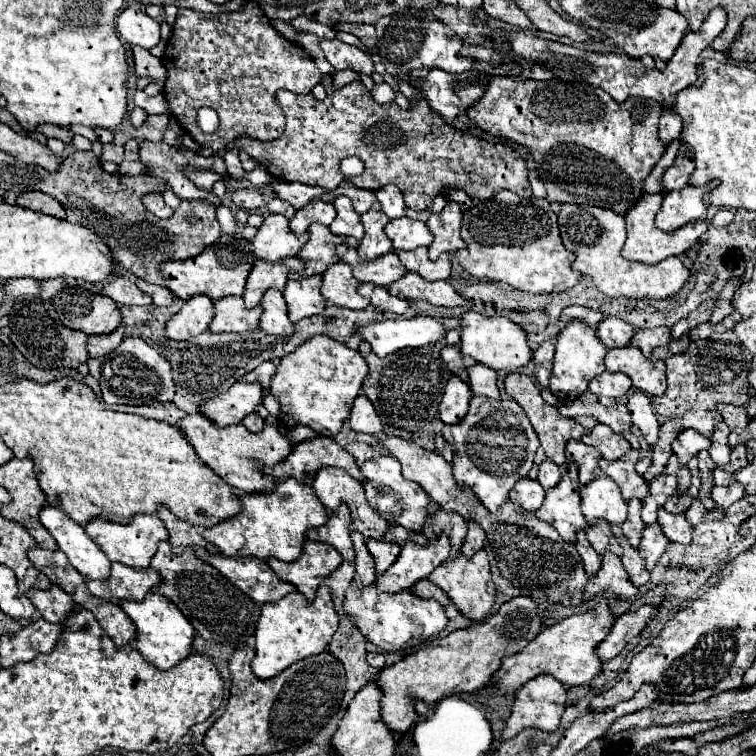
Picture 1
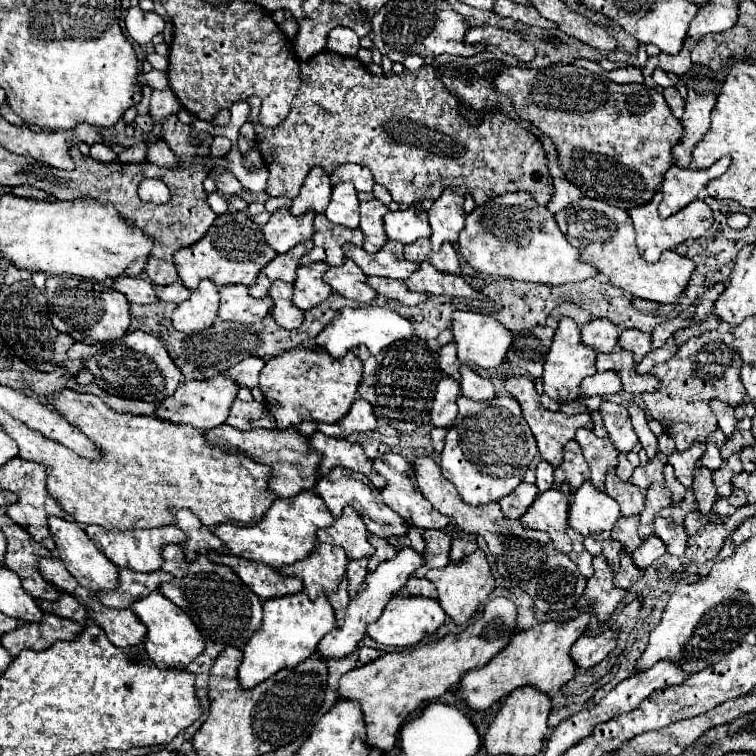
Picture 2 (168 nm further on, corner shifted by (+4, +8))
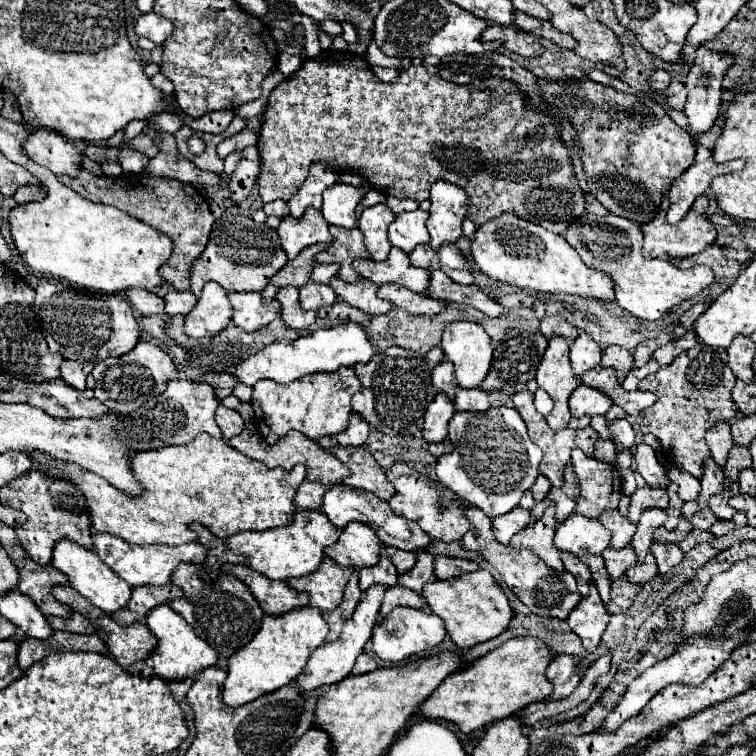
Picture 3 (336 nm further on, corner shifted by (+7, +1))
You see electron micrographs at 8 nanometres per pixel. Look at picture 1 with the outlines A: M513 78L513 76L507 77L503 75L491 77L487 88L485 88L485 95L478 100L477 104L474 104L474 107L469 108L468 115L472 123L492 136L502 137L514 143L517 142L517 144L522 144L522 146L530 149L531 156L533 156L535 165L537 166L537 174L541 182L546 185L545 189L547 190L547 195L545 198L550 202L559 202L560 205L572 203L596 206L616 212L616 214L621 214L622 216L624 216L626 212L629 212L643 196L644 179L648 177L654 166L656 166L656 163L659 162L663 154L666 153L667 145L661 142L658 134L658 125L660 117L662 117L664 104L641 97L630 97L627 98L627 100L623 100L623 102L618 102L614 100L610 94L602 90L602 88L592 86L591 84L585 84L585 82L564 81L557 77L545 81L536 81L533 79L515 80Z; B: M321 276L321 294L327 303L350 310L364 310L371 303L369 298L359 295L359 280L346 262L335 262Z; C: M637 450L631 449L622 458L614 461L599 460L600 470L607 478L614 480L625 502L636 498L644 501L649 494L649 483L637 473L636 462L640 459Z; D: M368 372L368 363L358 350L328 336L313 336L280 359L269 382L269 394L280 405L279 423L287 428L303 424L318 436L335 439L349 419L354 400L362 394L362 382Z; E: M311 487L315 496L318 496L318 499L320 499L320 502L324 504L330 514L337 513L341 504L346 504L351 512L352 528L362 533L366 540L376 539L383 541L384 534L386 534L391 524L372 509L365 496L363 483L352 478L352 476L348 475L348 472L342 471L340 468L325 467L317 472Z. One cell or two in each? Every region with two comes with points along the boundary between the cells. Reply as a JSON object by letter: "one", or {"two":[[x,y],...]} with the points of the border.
{"A":"one","B":"one","C":"one","D":"one","E":"one"}

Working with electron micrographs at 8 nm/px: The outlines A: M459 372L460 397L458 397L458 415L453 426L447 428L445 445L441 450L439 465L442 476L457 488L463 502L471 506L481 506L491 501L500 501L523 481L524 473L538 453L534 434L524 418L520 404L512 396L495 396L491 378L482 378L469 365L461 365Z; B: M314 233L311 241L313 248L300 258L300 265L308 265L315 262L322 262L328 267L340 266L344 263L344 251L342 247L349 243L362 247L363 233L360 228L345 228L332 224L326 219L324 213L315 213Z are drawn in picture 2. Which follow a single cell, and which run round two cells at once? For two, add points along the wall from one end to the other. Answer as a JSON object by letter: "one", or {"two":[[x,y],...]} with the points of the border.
{"A":{"two":[[461,395],[466,395],[475,400],[495,397]]},"B":"one"}

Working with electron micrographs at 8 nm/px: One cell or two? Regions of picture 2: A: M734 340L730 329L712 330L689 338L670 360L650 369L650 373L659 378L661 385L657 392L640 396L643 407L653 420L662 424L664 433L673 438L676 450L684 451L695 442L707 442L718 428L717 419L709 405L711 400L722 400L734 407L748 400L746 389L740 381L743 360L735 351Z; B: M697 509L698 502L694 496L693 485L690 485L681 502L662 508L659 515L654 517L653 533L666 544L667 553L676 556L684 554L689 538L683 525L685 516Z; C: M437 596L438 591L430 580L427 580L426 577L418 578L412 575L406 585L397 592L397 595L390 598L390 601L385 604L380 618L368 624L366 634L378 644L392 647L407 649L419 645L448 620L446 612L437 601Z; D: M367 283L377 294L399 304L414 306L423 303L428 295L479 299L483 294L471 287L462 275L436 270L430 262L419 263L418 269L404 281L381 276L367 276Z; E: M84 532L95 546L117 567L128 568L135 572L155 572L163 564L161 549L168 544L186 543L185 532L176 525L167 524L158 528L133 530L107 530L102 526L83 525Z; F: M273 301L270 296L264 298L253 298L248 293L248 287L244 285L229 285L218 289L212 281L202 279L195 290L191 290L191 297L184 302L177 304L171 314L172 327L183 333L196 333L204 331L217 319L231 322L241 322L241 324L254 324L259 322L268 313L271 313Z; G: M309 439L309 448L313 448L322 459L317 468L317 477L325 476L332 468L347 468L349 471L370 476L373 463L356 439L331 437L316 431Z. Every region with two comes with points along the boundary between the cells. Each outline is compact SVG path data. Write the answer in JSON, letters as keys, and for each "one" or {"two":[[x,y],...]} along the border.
{"A":"one","B":{"two":[[658,515],[670,519],[682,524]]},"C":{"two":[[397,595],[421,595],[426,598],[436,599]]},"D":{"two":[[403,281],[402,283],[406,288],[420,291],[427,295]]},"E":"one","F":{"two":[[219,289],[218,304],[217,318]]},"G":"one"}

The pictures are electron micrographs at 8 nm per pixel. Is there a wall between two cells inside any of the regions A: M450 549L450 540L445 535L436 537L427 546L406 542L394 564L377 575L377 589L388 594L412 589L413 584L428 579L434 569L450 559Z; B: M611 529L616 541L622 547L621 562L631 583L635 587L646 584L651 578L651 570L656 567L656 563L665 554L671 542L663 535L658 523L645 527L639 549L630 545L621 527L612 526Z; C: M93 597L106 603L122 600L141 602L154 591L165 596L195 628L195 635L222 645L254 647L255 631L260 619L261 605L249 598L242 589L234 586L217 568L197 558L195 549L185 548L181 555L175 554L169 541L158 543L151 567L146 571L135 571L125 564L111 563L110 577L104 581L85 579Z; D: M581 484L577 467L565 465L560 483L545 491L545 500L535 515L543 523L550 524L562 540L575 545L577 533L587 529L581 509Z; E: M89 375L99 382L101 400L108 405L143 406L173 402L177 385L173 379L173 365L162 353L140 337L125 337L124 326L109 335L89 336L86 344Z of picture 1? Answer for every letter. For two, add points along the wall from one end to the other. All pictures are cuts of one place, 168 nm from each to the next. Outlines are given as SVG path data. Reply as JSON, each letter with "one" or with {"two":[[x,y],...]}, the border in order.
{"A":"one","B":{"two":[[639,549],[638,553],[644,561],[644,566],[650,572]]},"C":{"two":[[151,566],[161,577],[161,582],[153,590]]},"D":"one","E":{"two":[[125,337],[115,348],[104,355],[89,357]]}}

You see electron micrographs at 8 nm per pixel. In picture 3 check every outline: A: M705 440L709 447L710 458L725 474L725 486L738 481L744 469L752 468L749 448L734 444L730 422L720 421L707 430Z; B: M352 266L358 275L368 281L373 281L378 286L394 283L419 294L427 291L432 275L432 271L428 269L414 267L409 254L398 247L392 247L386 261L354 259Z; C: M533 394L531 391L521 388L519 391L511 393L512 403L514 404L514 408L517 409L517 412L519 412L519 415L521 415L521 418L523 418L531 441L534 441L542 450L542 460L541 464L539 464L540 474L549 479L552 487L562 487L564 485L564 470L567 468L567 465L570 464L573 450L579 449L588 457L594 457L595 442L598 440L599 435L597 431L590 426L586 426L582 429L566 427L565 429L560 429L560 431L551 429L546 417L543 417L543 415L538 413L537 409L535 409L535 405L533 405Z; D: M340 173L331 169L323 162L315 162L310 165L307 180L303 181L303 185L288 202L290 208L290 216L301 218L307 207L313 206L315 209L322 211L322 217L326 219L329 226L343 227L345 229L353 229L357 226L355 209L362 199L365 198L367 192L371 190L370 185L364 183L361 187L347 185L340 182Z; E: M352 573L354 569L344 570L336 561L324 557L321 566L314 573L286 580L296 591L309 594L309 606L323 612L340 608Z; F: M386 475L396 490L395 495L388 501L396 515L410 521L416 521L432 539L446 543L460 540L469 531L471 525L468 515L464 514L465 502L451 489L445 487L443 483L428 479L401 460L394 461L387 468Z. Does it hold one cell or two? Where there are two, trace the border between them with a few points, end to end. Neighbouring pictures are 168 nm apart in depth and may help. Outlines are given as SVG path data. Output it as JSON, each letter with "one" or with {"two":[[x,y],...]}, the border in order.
{"A":{"two":[[734,444],[727,455],[726,463],[721,467]]},"B":"one","C":"one","D":{"two":[[339,182],[335,182],[322,194],[320,210]]},"E":"one","F":"one"}

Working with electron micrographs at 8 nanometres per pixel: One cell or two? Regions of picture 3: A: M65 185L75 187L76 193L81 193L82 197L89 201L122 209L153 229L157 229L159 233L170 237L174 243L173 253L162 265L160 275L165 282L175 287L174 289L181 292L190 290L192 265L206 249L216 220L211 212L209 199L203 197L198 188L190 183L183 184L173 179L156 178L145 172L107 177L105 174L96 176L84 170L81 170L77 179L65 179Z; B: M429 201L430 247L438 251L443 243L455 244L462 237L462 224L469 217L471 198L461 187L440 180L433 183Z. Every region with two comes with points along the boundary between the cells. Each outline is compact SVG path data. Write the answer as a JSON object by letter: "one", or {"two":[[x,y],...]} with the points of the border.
{"A":"one","B":"one"}

